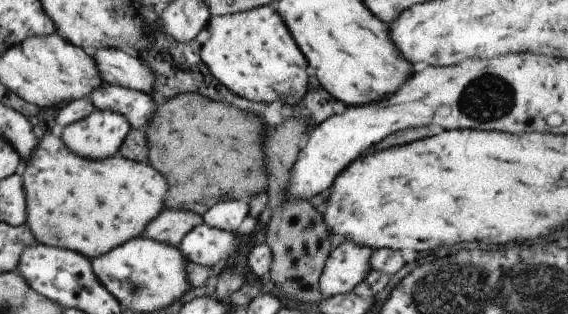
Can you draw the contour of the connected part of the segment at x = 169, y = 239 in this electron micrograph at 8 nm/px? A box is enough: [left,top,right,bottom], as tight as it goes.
[142,210,203,247]

